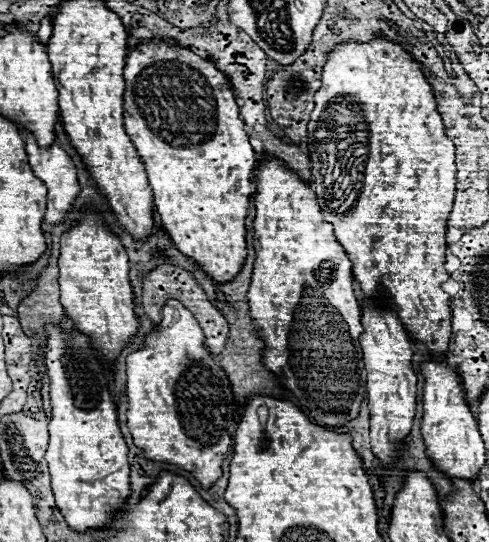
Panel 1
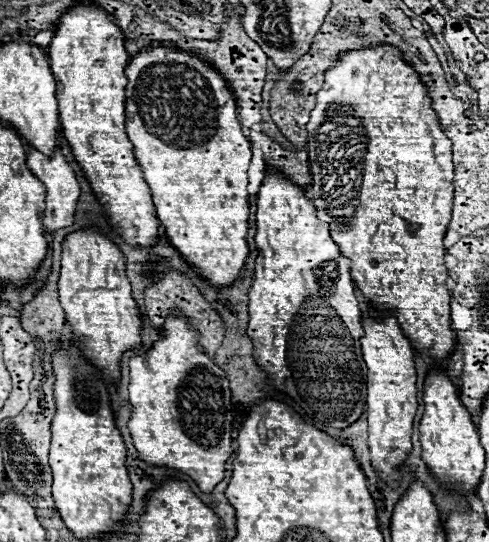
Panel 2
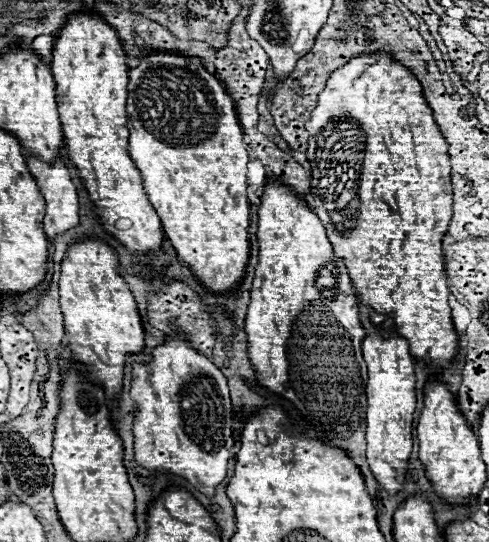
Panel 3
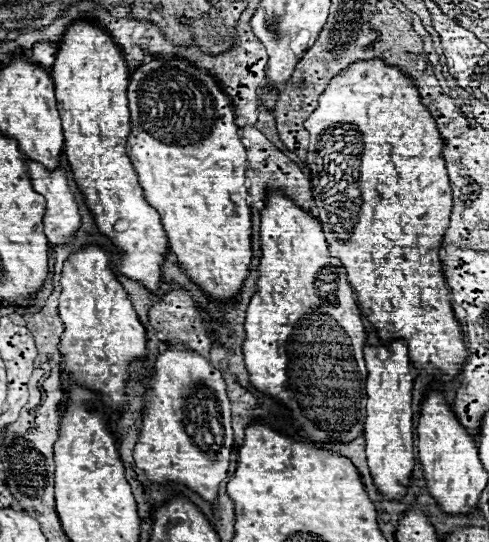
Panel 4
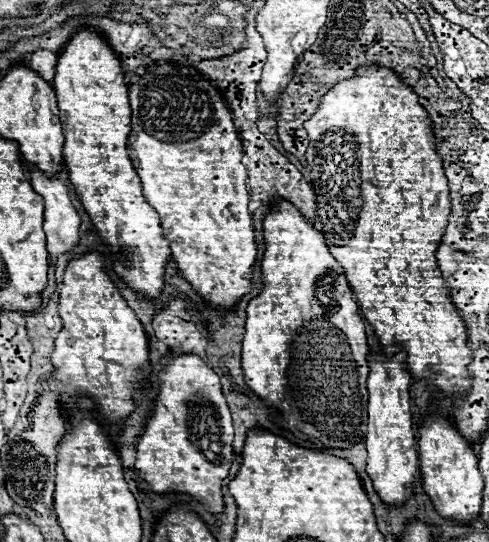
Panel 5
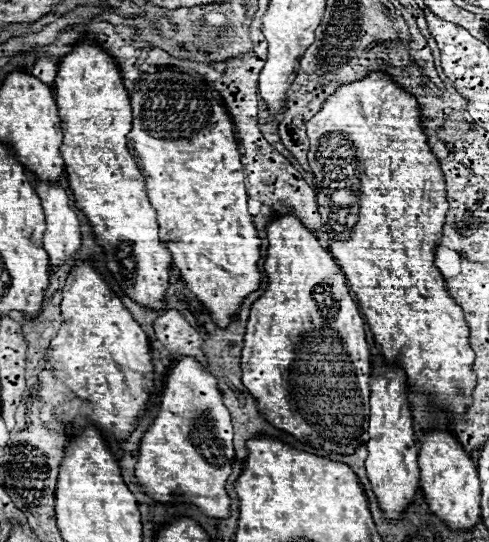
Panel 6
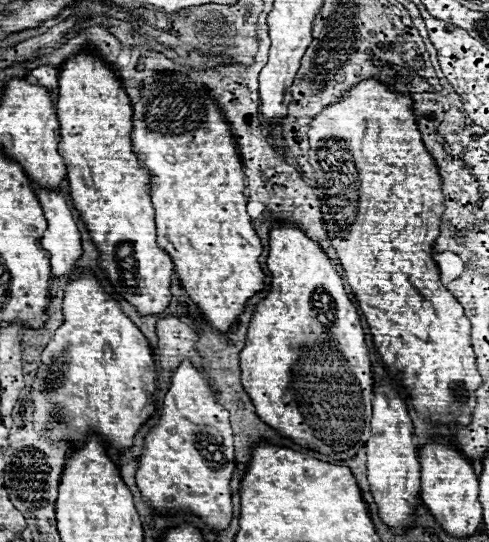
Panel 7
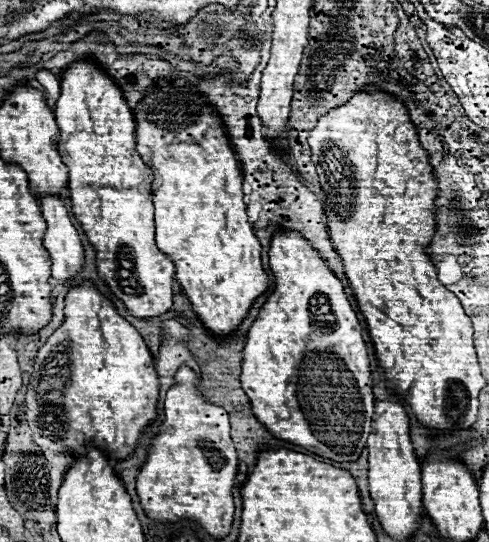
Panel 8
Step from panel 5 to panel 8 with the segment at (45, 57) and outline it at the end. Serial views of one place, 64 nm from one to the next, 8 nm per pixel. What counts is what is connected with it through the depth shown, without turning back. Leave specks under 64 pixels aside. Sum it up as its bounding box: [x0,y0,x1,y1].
[36,70,60,108]

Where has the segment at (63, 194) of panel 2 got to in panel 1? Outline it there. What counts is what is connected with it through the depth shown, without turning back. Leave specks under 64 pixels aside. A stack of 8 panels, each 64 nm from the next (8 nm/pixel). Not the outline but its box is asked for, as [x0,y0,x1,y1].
[26,132,80,226]

